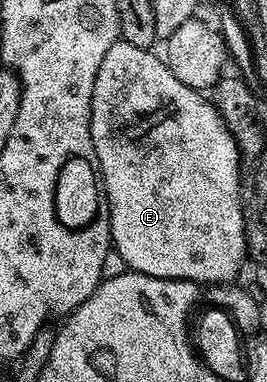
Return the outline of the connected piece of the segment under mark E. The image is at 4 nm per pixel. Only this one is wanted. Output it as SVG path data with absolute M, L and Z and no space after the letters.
M117 41L104 52L90 101L90 131L96 165L110 205L110 240L135 274L175 278L199 284L235 281L246 254L242 227L242 186L238 183L240 151L213 101L180 84L154 52Z

